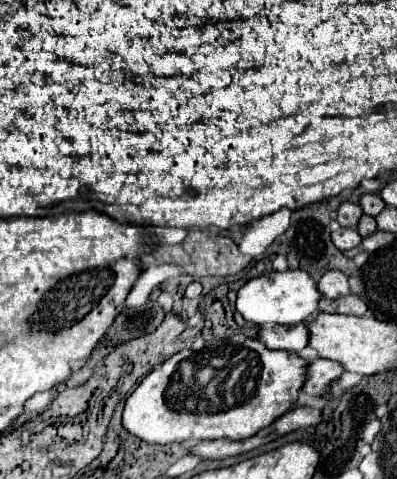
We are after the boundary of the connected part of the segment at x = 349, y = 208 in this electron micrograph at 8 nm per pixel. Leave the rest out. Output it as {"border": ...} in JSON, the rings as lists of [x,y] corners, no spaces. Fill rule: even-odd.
{"border":[[[341,203],[337,209],[337,221],[341,227],[357,227],[359,219],[363,215],[363,209],[355,203]]]}

